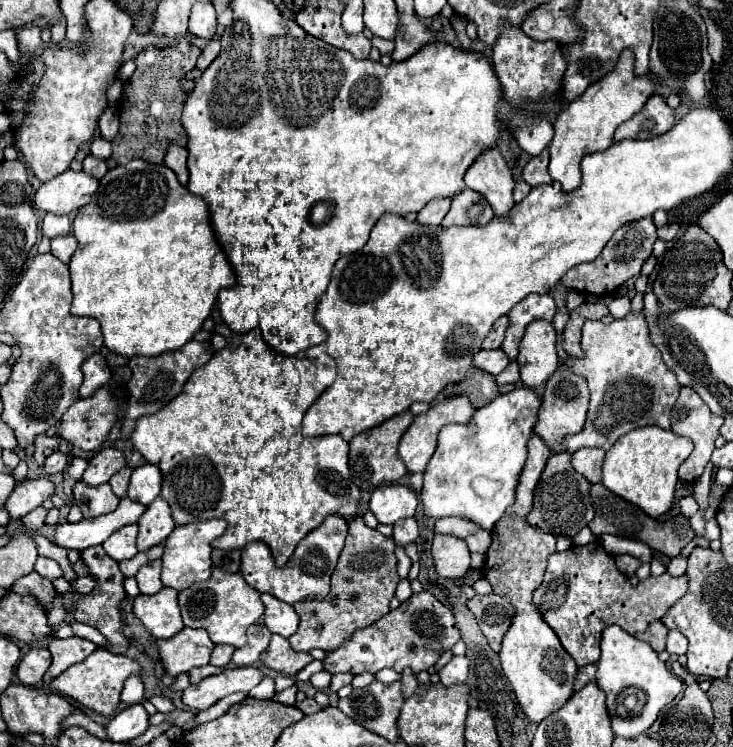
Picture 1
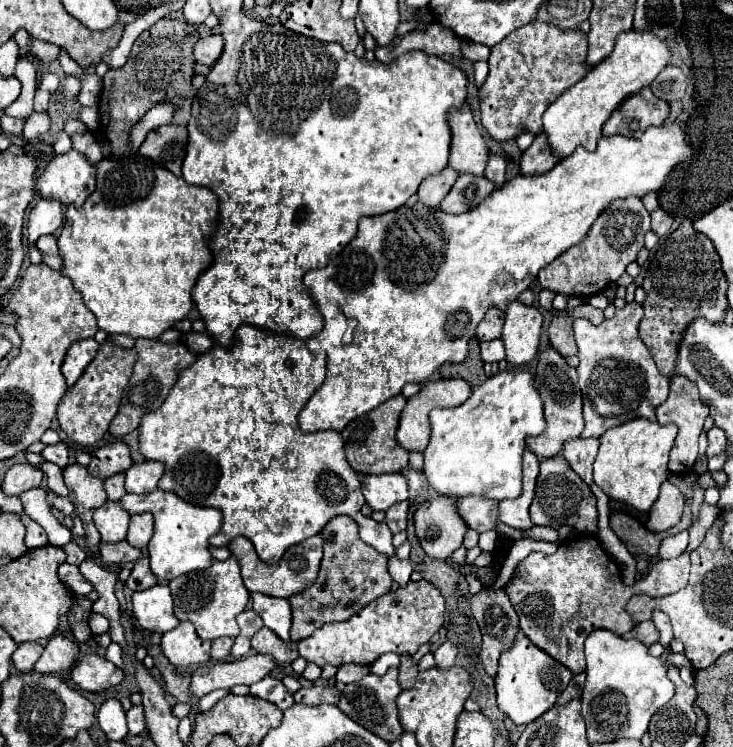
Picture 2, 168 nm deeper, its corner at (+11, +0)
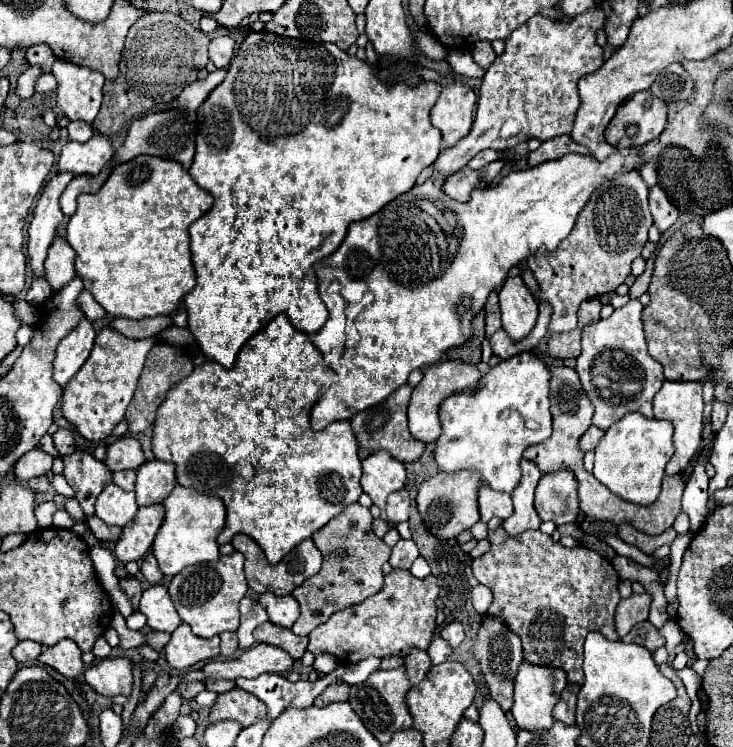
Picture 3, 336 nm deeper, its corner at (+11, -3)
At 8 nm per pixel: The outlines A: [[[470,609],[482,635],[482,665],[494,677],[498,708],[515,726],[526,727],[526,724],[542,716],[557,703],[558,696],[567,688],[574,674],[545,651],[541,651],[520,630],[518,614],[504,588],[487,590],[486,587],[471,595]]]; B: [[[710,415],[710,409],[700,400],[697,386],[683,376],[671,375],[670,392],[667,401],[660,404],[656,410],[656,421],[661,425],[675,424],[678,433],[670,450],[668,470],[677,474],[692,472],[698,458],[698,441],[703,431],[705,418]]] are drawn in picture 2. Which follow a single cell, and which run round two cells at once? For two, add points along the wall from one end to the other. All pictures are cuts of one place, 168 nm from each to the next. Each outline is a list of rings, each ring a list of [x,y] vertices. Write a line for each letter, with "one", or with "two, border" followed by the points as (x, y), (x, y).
A: two, border (519, 630), (512, 638), (511, 643), (499, 655), (494, 677)
B: one

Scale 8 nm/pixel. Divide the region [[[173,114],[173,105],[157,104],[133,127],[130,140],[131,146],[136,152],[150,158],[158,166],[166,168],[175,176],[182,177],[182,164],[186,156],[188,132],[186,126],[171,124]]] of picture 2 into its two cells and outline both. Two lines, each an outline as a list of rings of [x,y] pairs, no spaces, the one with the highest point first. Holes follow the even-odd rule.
[[[168,103],[157,104],[157,106],[151,108],[148,114],[133,127],[131,132],[131,146],[134,147],[135,151],[141,147],[151,130],[158,126],[169,125],[172,122],[173,114],[174,106],[168,105]]]
[[[170,123],[151,130],[136,152],[150,158],[175,176],[182,177],[182,164],[186,156],[187,142],[186,126]]]

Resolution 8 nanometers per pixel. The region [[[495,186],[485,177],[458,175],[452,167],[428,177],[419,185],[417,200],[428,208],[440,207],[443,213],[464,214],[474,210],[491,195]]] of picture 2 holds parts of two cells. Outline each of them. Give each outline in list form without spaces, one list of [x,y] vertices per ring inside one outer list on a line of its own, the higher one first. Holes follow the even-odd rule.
[[[446,167],[439,174],[428,177],[419,185],[417,200],[428,208],[440,207],[443,198],[449,194],[458,174],[452,167]]]
[[[460,174],[449,194],[443,198],[440,209],[443,213],[464,214],[487,199],[493,189],[495,186],[485,177]]]

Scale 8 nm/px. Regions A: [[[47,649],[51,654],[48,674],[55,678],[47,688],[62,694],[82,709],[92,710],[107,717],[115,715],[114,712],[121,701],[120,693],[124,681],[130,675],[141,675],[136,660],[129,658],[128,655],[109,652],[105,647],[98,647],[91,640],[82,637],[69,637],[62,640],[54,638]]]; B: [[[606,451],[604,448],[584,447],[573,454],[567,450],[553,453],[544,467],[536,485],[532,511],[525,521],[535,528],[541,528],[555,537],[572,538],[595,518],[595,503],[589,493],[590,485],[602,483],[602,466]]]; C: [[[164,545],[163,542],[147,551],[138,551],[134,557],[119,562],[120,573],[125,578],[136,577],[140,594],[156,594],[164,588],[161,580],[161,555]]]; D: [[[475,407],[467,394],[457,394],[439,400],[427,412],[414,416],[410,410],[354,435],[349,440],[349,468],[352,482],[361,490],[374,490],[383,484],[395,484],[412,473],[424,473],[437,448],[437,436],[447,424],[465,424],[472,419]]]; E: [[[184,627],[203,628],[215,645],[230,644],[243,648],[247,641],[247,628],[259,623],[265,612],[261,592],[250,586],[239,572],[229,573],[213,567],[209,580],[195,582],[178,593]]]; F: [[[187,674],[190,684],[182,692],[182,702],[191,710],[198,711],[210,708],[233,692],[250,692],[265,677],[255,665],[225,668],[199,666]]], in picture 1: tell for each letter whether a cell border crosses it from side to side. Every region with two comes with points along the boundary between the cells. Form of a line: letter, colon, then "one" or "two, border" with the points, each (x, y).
A: two, border (99, 647), (81, 661), (67, 667), (55, 679)
B: two, border (571, 454), (571, 465), (590, 484)
C: two, border (160, 559), (147, 561), (135, 575)
D: two, border (415, 416), (401, 435), (397, 446), (399, 458), (408, 472)
E: one
F: two, border (220, 668), (217, 673), (208, 675), (196, 683), (190, 683)

